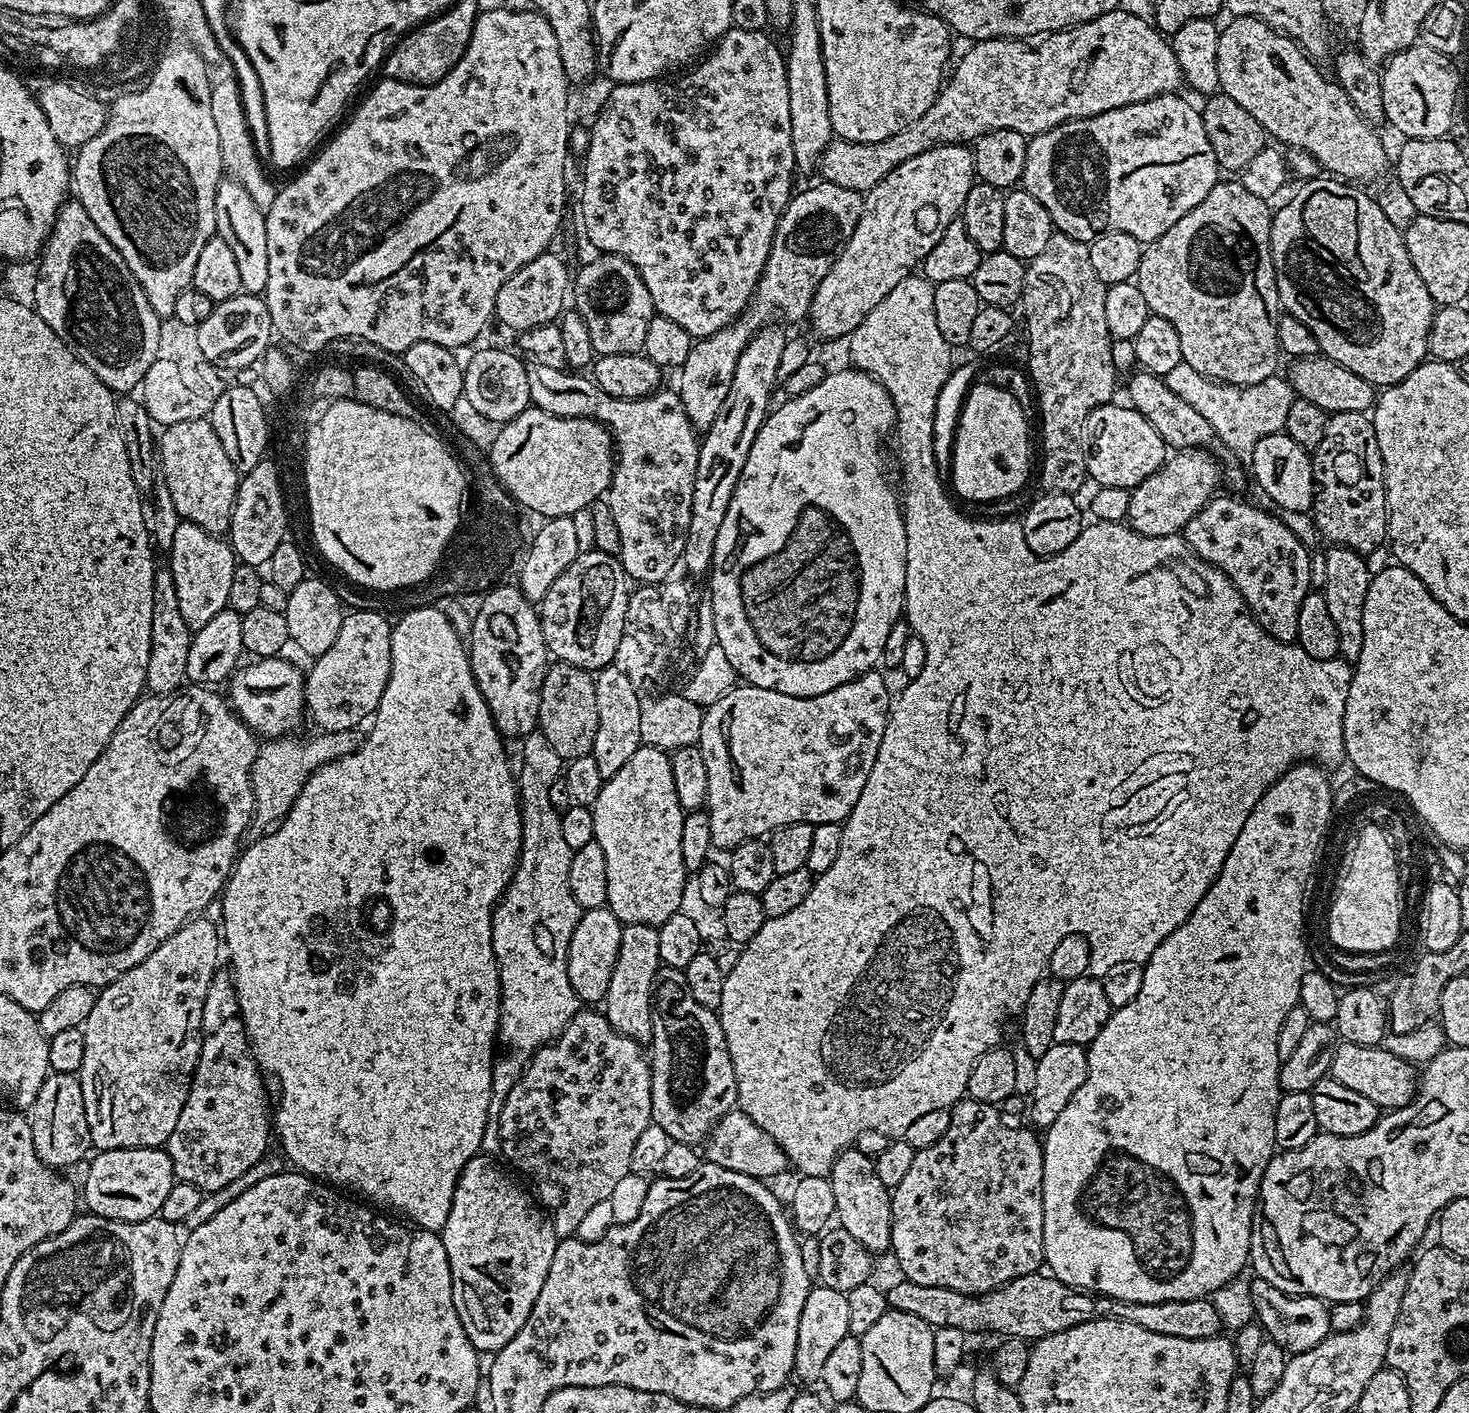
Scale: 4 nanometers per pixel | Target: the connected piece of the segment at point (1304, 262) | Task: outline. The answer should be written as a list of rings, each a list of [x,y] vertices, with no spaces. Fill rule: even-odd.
[[[1308,178],[1304,184],[1284,205],[1275,209],[1272,217],[1272,229],[1270,230],[1270,254],[1272,265],[1276,275],[1276,285],[1280,295],[1280,303],[1283,311],[1289,316],[1298,318],[1314,338],[1318,338],[1318,346],[1323,355],[1330,357],[1334,362],[1346,366],[1346,370],[1354,370],[1358,378],[1370,382],[1373,386],[1387,386],[1397,384],[1402,378],[1406,378],[1417,366],[1424,363],[1429,355],[1428,339],[1430,338],[1430,326],[1432,316],[1437,310],[1437,305],[1430,298],[1430,290],[1426,290],[1422,278],[1418,278],[1418,270],[1414,270],[1414,262],[1410,262],[1410,254],[1404,245],[1404,233],[1396,224],[1367,196],[1365,189],[1353,186],[1339,178]]]

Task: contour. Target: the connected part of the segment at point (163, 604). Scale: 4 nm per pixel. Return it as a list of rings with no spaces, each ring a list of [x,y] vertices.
[[[160,566],[154,578],[154,610],[150,617],[150,662],[146,662],[147,691],[153,696],[170,696],[185,687],[186,657],[190,654],[190,642],[194,629],[186,626],[182,610],[178,607],[178,590],[174,590],[174,574],[171,567]]]

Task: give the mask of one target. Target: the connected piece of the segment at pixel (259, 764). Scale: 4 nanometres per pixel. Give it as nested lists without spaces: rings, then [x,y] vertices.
[[[351,728],[341,732],[316,734],[320,736],[312,736],[309,740],[299,740],[299,735],[289,734],[261,743],[260,753],[256,755],[252,767],[252,793],[256,796],[256,810],[248,825],[247,839],[259,840],[273,825],[283,820],[314,770],[326,766],[326,762],[334,762],[346,754],[357,752],[362,739],[361,733],[358,733],[356,728]]]

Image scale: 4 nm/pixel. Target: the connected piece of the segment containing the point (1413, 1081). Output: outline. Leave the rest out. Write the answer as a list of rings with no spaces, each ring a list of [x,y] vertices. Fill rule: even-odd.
[[[1349,1040],[1333,1047],[1330,1076],[1331,1079],[1342,1082],[1342,1086],[1349,1090],[1370,1098],[1370,1102],[1374,1102],[1381,1110],[1405,1108],[1418,1091],[1418,1072],[1411,1063],[1392,1054],[1383,1046],[1355,1044]]]

